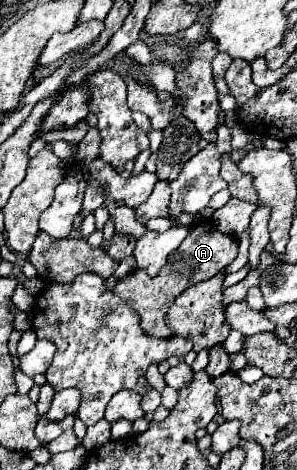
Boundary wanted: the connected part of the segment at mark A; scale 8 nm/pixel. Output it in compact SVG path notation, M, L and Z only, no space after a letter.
M196 223L190 227L190 231L188 231L186 239L180 243L180 247L170 253L170 259L168 259L166 267L160 271L160 275L148 277L142 271L134 271L128 277L124 277L122 281L118 281L112 291L120 299L124 299L130 309L134 309L138 313L142 331L150 333L152 337L168 337L170 329L164 323L164 315L166 315L168 307L172 305L172 301L176 299L176 295L180 295L186 287L206 281L206 279L214 277L216 273L220 273L226 265L230 265L236 259L236 255L238 255L238 239L236 237L220 233L212 223Z

